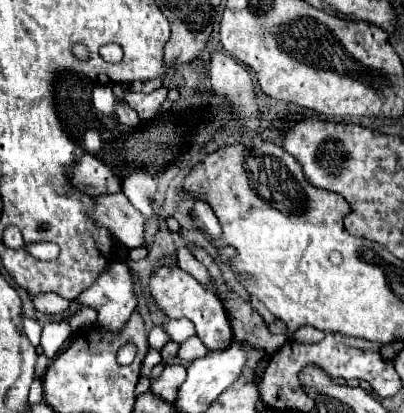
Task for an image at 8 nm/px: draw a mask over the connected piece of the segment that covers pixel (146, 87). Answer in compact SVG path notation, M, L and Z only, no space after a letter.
M154 78L154 80L150 80L150 82L132 82L132 84L130 84L130 90L150 94L150 92L154 92L156 88L160 88L162 84L164 84L164 78Z

